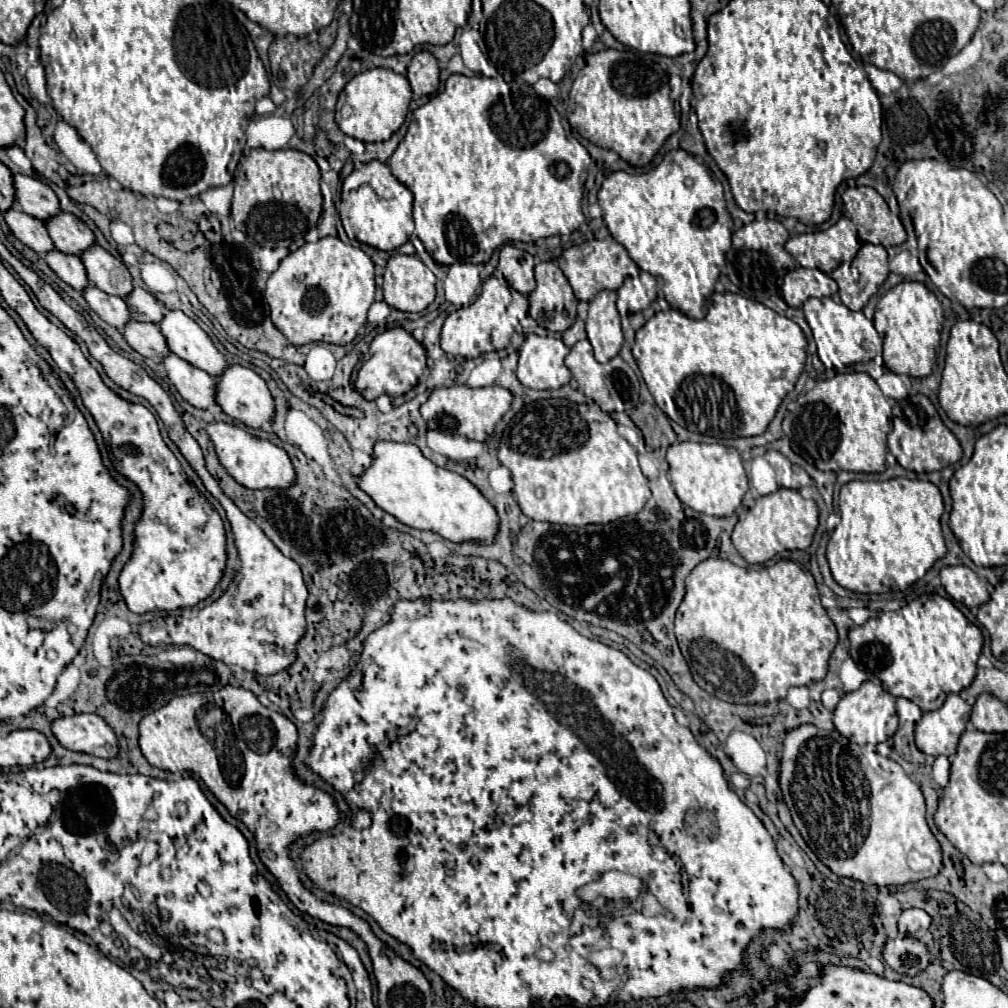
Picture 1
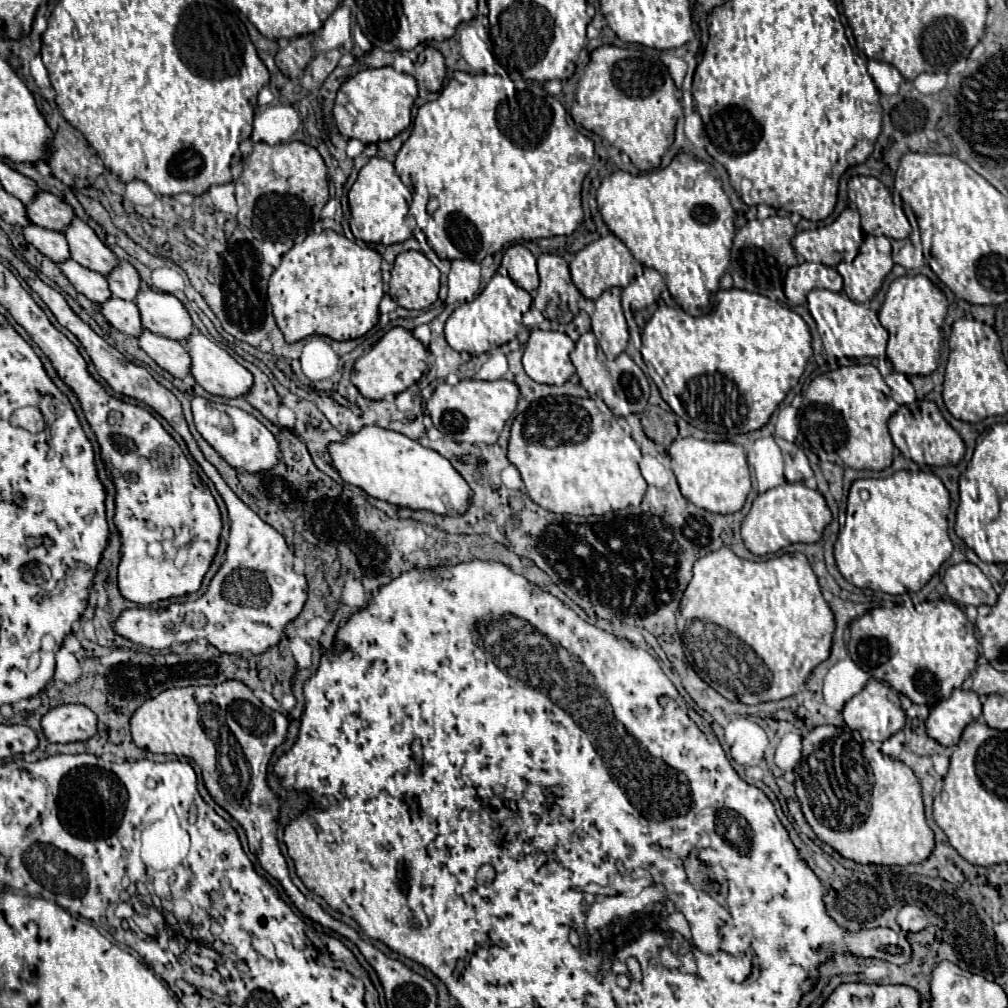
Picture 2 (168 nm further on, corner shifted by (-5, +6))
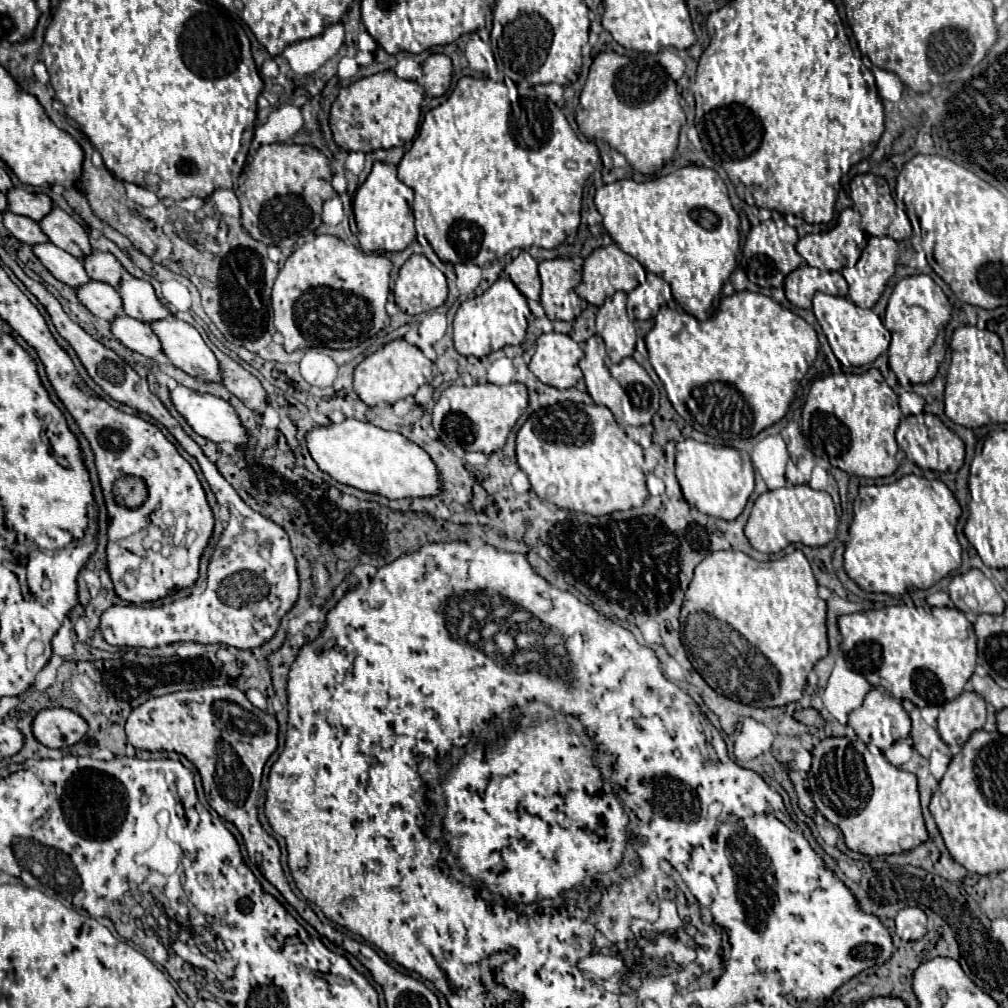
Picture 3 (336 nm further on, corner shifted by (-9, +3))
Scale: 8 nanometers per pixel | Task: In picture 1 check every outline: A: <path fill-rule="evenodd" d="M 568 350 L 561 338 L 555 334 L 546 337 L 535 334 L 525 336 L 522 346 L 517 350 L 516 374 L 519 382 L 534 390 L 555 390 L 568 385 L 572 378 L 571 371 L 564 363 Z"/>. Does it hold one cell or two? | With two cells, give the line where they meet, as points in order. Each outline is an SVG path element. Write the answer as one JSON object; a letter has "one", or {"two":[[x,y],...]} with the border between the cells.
{"A":"one"}

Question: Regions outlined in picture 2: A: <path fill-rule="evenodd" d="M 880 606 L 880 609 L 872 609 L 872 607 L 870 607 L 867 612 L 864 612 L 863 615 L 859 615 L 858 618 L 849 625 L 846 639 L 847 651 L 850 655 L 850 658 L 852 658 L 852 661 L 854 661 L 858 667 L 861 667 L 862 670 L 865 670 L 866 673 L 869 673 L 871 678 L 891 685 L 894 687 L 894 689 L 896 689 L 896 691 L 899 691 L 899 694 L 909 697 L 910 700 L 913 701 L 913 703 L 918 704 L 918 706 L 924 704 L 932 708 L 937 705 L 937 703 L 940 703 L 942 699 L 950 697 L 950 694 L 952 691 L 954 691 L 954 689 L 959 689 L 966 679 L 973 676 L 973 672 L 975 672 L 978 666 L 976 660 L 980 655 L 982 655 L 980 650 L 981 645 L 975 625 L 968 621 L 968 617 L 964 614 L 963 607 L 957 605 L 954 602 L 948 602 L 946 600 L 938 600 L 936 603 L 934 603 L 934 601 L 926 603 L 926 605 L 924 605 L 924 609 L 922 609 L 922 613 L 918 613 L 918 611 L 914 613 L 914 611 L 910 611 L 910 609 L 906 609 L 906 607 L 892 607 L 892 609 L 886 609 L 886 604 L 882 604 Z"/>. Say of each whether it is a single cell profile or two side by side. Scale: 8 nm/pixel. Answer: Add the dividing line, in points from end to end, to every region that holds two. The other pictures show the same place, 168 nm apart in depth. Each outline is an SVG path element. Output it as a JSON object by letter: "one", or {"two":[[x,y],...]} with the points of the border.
{"A":"one"}

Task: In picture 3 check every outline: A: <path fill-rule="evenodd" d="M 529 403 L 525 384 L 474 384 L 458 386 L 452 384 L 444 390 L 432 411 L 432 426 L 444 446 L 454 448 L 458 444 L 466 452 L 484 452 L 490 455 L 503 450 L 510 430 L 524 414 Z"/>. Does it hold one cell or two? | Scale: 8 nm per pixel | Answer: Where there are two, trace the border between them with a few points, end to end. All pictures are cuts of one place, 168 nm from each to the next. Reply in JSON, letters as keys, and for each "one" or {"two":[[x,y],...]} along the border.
{"A":"one"}

